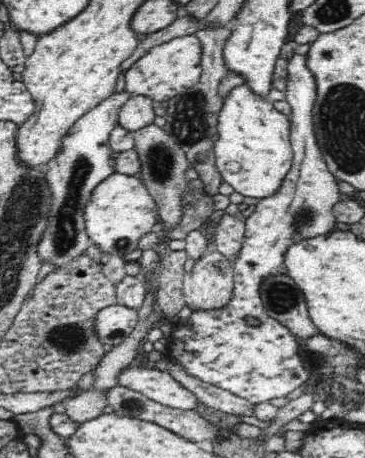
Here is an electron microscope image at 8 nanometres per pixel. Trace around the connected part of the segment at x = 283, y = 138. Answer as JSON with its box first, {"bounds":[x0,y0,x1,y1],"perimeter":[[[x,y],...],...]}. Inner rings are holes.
{"bounds":[214,86,294,200],"perimeter":[[[236,86],[223,100],[218,115],[217,133],[219,138],[215,142],[214,155],[223,182],[230,184],[238,194],[259,200],[279,191],[294,158],[290,143],[290,121],[287,115],[274,109],[268,98],[258,97],[246,86]]]}

